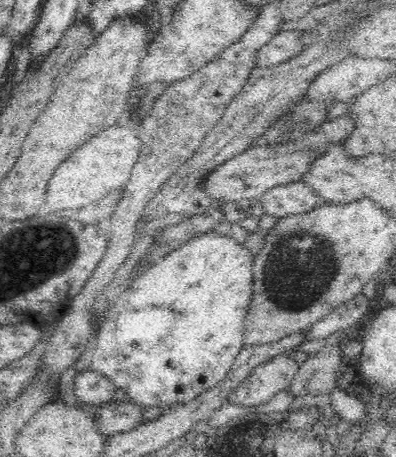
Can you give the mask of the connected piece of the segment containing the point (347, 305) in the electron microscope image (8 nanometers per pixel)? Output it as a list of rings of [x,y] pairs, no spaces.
[[[357,294],[355,299],[345,301],[337,306],[337,309],[333,308],[329,315],[325,315],[323,319],[303,330],[305,338],[309,340],[330,339],[339,333],[351,331],[358,321],[369,313],[369,300],[364,294]]]

